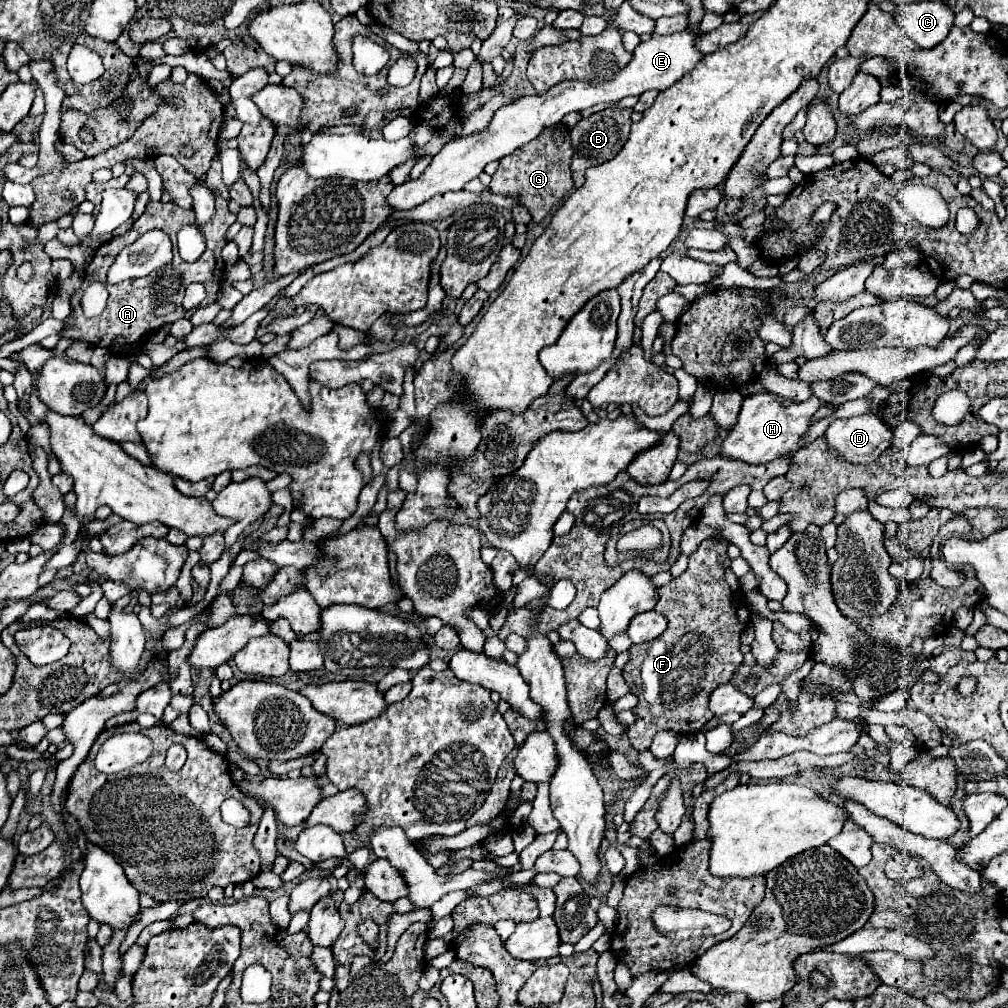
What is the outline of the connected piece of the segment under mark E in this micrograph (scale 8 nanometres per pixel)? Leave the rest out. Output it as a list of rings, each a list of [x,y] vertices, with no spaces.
[[[697,28],[693,32],[685,30],[685,32],[677,32],[677,34],[669,34],[669,36],[653,34],[649,42],[641,42],[635,48],[633,60],[623,68],[623,72],[619,72],[609,82],[561,82],[541,96],[523,96],[509,106],[499,108],[493,114],[493,118],[485,130],[463,136],[463,138],[459,138],[459,136],[451,138],[443,146],[443,150],[437,156],[433,156],[431,164],[417,180],[407,180],[401,186],[395,186],[395,192],[391,192],[391,200],[387,204],[391,204],[397,210],[411,210],[411,208],[423,204],[425,200],[429,200],[431,196],[463,190],[463,186],[469,180],[477,178],[489,162],[501,160],[503,156],[517,150],[519,146],[535,140],[543,128],[559,124],[561,118],[573,110],[587,110],[597,104],[619,102],[627,96],[639,96],[651,88],[655,88],[655,90],[669,88],[683,74],[687,74],[697,64],[697,60],[703,56],[693,46],[695,36],[697,36]]]

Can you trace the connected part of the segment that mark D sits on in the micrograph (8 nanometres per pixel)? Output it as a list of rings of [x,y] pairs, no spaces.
[[[875,414],[833,420],[823,434],[831,452],[855,464],[873,462],[891,446],[893,432]]]

